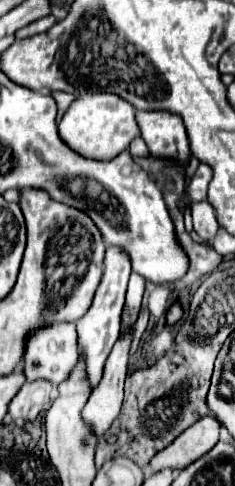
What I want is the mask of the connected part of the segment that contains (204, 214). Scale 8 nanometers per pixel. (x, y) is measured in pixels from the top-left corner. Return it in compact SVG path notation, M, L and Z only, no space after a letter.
M196 202L192 204L192 222L194 222L194 232L204 240L210 242L216 232L218 232L218 222L216 214L210 202Z

